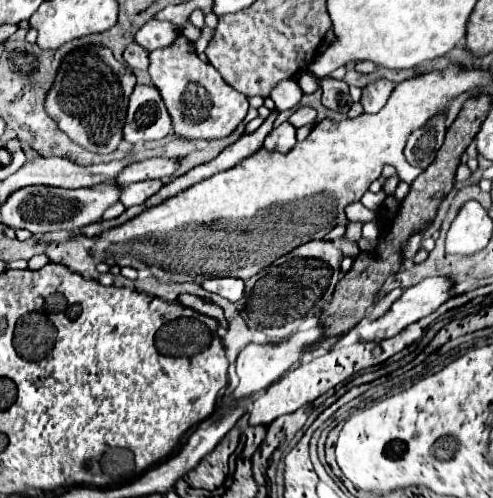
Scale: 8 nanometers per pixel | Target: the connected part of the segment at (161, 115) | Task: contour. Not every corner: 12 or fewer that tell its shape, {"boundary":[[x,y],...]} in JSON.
{"boundary":[[135,85],[123,139],[171,133],[171,115],[153,85]]}

